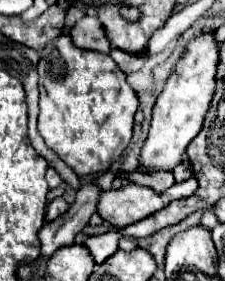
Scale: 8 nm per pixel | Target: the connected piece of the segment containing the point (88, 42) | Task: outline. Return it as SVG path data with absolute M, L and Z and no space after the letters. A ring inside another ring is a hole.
M83 16L81 20L77 20L69 30L69 36L73 38L75 46L81 46L85 50L97 50L101 54L109 54L111 50L101 22L93 16Z

